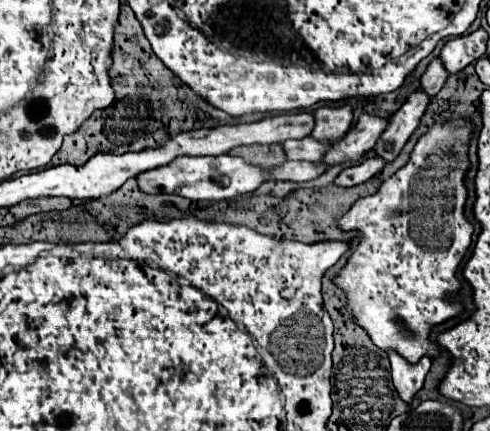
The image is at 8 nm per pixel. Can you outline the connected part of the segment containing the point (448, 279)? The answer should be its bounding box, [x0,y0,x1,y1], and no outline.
[335,120,473,362]

